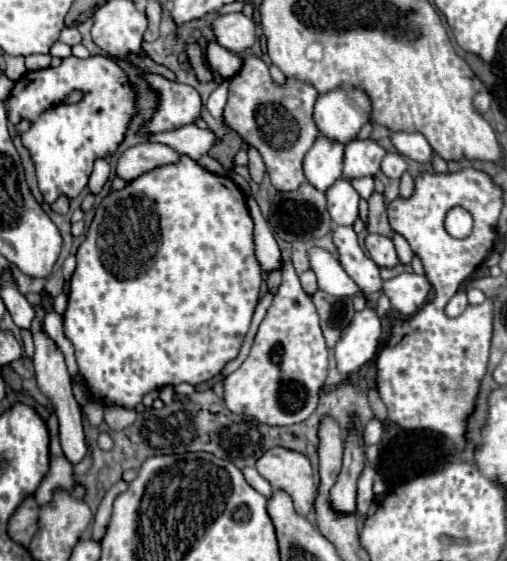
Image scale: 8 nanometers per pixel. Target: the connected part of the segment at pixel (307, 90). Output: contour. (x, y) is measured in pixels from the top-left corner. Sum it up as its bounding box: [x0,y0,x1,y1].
[223,56,319,192]

